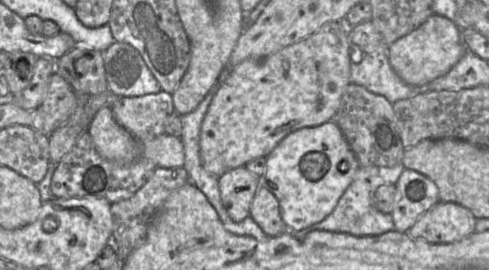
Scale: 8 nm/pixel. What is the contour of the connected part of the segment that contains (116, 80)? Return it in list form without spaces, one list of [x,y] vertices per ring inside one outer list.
[[[114,41],[102,52],[108,91],[118,98],[156,94],[160,84],[140,54],[129,44]]]

